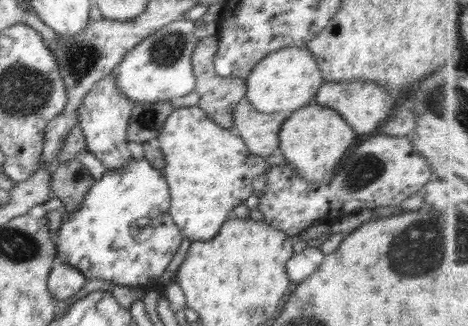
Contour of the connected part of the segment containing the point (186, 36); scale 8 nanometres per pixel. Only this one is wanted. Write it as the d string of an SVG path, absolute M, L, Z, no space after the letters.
M179 18L160 27L149 37L144 37L131 49L113 71L123 96L135 103L172 102L195 91L196 77L191 58L199 40L193 34L197 27L199 22Z

